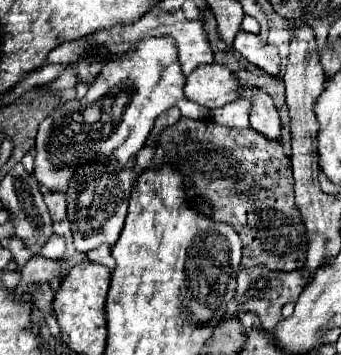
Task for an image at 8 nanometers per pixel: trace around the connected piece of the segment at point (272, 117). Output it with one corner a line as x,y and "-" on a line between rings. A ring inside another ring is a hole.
239,87
239,93
245,97
251,93
251,111
249,111
249,121
255,131
263,133
269,139
279,139
281,137
281,121
279,113
273,105
273,99
259,87
253,87
247,91
245,87

